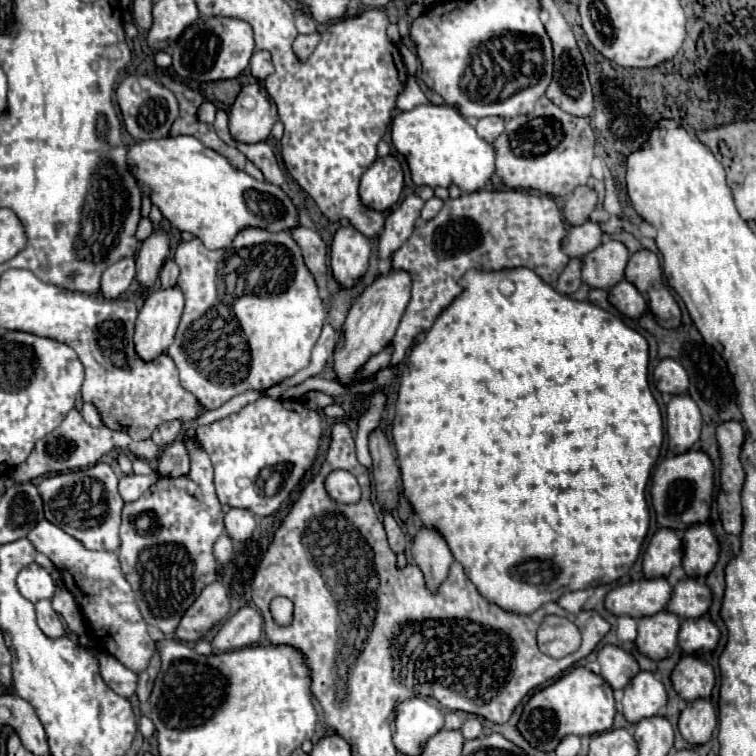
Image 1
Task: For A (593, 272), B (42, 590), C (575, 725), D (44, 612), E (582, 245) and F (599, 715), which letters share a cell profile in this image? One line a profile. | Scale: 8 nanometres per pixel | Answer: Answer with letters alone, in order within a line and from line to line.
A
B
C F
D
E

